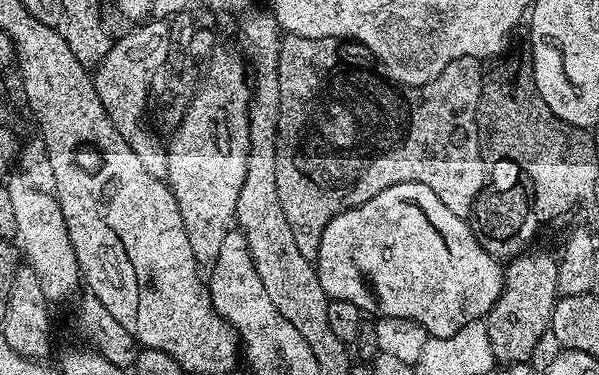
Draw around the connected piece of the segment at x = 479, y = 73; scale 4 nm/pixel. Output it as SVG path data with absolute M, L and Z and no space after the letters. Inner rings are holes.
M284 36L279 42L279 122L275 132L275 154L277 155L277 195L281 195L281 211L285 211L285 219L289 219L289 228L293 230L293 240L297 243L301 255L313 263L319 260L321 235L325 235L325 227L339 213L346 209L356 209L361 203L369 203L373 195L381 195L389 187L397 183L421 183L427 185L453 211L453 215L464 219L472 216L475 200L479 192L487 184L487 171L483 164L483 155L478 147L475 124L479 121L479 100L485 65L478 57L453 59L441 75L437 75L424 85L400 85L388 79L382 72L371 70L372 62L366 47L358 41L348 41L337 37L325 39L305 39L304 37Z

